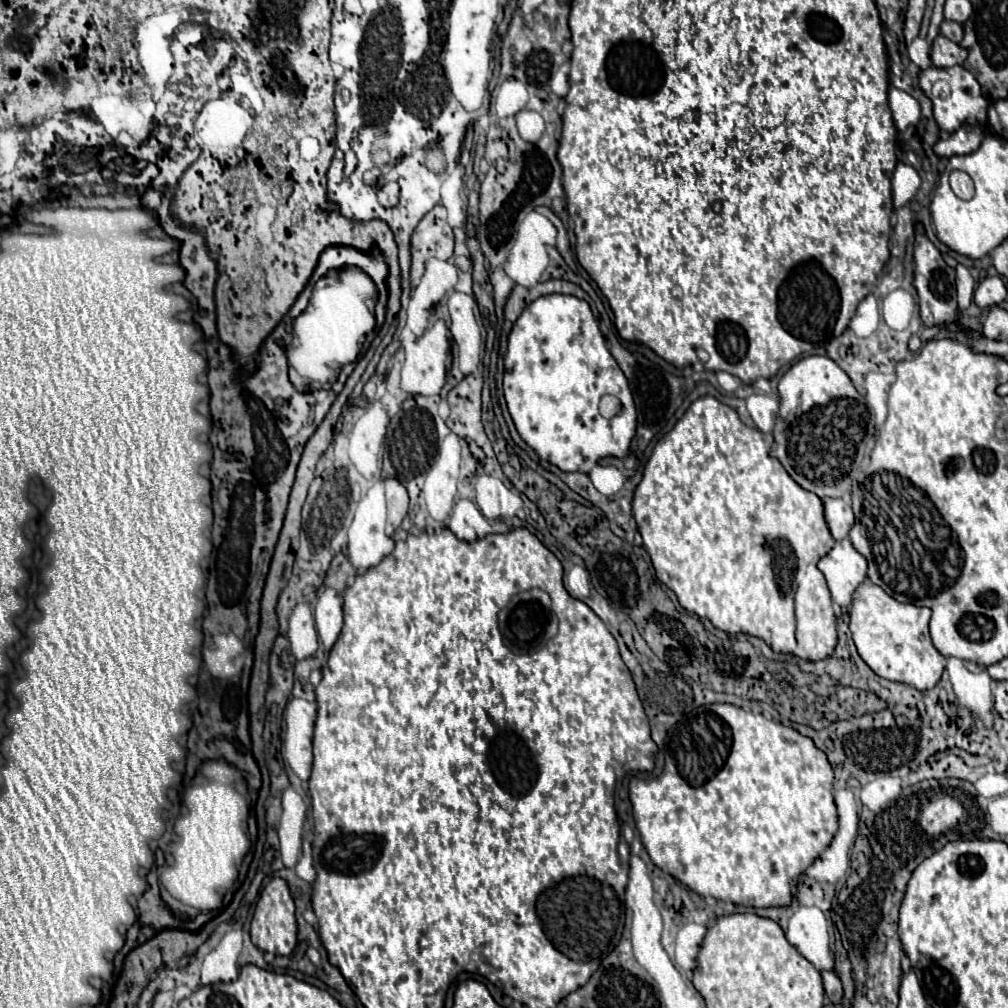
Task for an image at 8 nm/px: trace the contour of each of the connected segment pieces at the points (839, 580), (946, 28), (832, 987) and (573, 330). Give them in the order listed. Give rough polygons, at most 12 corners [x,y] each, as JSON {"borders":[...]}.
{"borders":[[[849,539],[819,561],[831,597],[849,607],[867,561]],[[955,21],[941,23],[941,35],[959,43],[963,39],[963,27]],[[821,971],[825,995],[831,1003],[843,997],[841,979],[833,971]],[[587,301],[509,333],[503,389],[559,469],[627,455],[633,395]]]}

